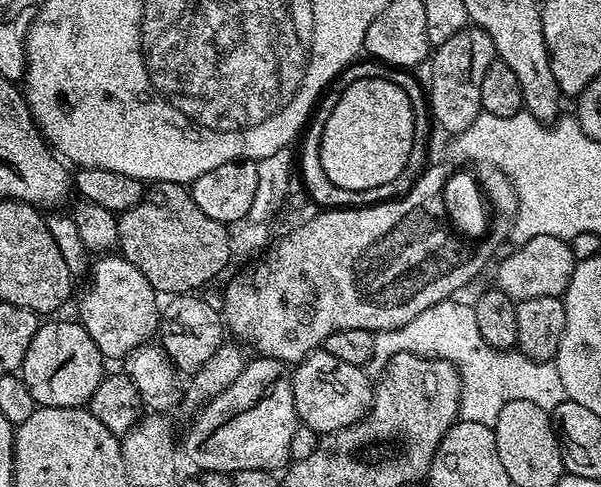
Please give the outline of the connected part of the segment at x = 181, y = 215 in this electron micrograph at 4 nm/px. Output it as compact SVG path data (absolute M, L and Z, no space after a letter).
M180 182L153 183L140 204L122 213L118 227L121 257L127 258L162 296L201 291L201 286L208 285L232 262L227 227L212 216L204 216L189 189Z

